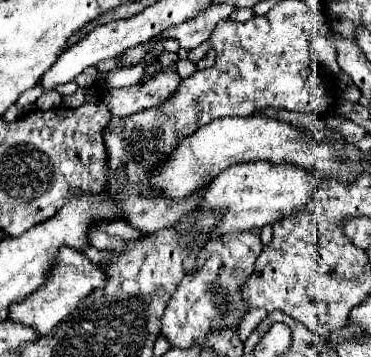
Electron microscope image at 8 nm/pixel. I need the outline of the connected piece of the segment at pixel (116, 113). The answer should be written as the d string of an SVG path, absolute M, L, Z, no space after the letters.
M163 49L157 57L161 69L153 77L131 87L101 89L99 101L109 107L113 117L129 117L139 109L153 109L153 105L161 105L179 87L181 75L175 69L177 59L177 53L169 53Z

